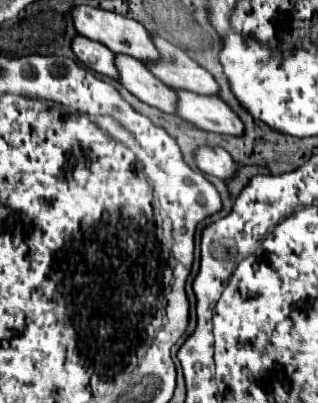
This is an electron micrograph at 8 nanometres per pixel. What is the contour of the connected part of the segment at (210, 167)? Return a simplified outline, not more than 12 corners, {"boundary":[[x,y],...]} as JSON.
{"boundary":[[199,147],[197,167],[229,181],[237,173],[231,155],[219,147]]}

